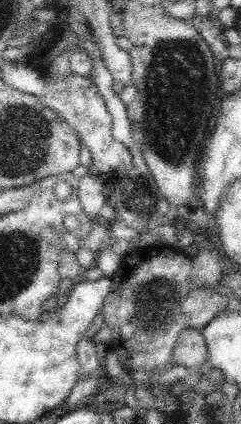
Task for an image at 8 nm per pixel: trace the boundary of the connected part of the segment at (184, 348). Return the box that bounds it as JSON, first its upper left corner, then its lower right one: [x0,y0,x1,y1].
[171,328,208,370]

